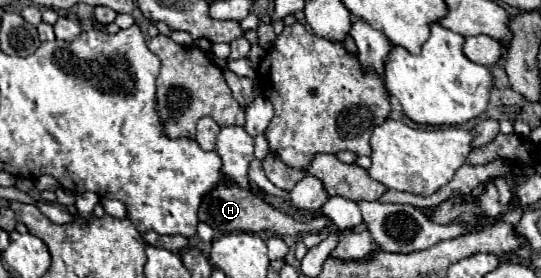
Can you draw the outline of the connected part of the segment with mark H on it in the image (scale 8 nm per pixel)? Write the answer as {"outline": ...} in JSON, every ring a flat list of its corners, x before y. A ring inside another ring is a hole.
{"outline":[[220,186,220,188,212,190,208,196,204,196,198,218,202,222,206,222,208,226,212,226,214,230,218,230,220,234,228,234,228,232,270,232,276,236,306,236,306,234,318,234,324,228,328,228,330,232,336,230,328,216,318,216,310,222,300,222,300,220,294,220,292,216,288,216,280,210,274,210,264,200,252,200,252,196,248,196,246,190,236,188,236,186]]}

